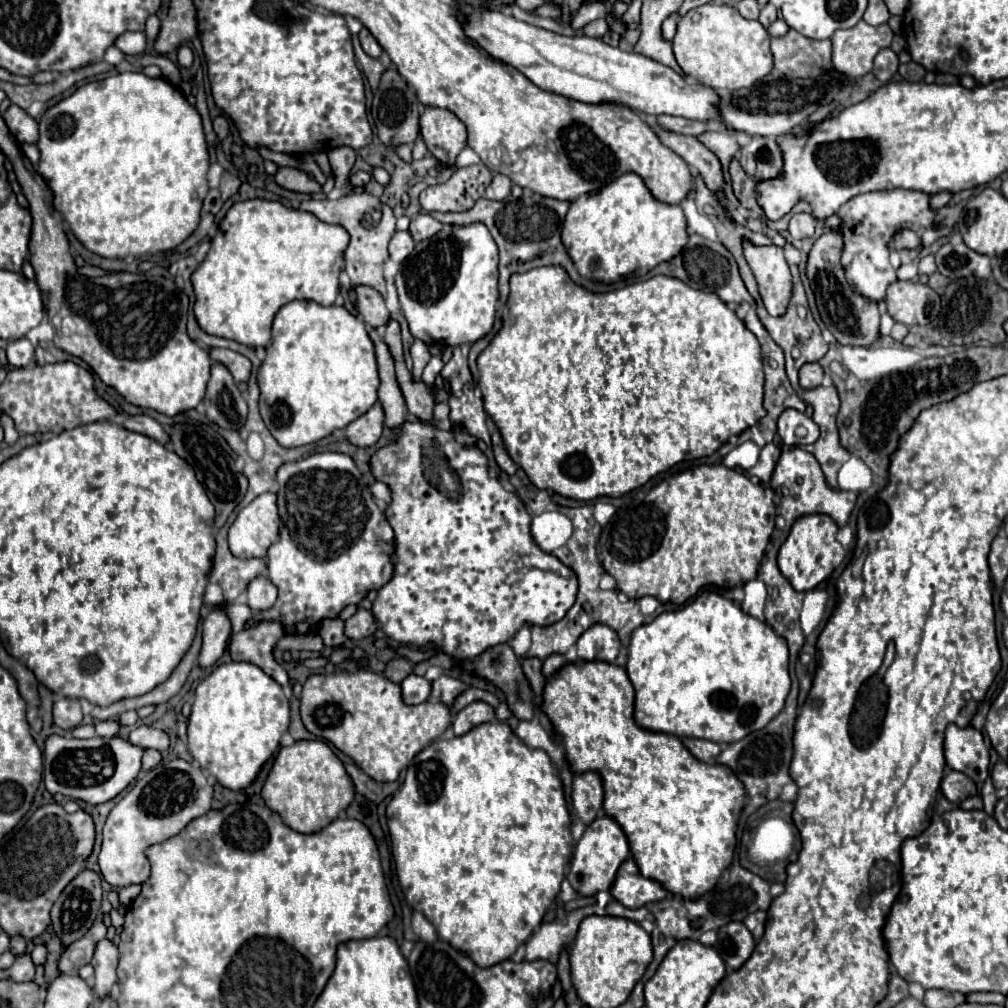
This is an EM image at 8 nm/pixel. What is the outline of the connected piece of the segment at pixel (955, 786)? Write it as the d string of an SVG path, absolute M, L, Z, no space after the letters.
M947 772L943 782L941 782L941 790L945 794L947 800L951 802L963 802L965 798L971 798L977 794L977 786L973 780L969 780L963 772Z

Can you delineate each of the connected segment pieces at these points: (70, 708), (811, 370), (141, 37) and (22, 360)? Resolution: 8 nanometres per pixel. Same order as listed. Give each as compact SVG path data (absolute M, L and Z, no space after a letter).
M73 698L57 700L53 704L53 722L63 730L77 728L83 722L83 710L79 706L79 700Z
M817 362L813 364L805 364L801 370L799 370L799 384L801 388L805 390L811 390L811 388L817 388L821 386L821 380L823 380L823 370Z
M125 32L115 40L115 46L123 54L143 54L145 52L145 34L143 32Z
M27 338L13 340L13 342L9 342L9 346L7 346L7 360L9 360L9 364L15 366L15 368L27 366L27 364L33 360L33 354L35 354L35 346L33 346Z

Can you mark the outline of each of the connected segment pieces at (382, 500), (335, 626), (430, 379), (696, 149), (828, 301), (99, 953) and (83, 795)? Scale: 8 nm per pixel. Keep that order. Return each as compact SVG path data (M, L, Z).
M376 481L371 487L371 493L379 505L379 509L383 512L387 510L387 504L391 502L391 491L388 486L381 482Z
M341 618L323 620L321 626L319 626L319 634L321 634L325 646L329 646L329 648L341 648L341 646L345 646L345 642L347 642L345 622L343 622Z
M431 358L431 360L429 360L429 364L427 364L427 366L425 366L425 370L423 370L423 382L425 382L425 386L427 386L427 388L431 388L435 394L439 392L437 384L435 384L435 378L437 378L437 374L441 372L441 368L443 368L441 358Z
M653 124L653 130L657 132L657 136L661 138L661 142L665 146L669 146L671 150L675 150L689 166L695 166L703 174L705 184L725 202L725 198L723 198L721 164L719 164L717 156L713 156L713 152L709 152L695 136L673 134L673 132L667 132L667 130L659 128L657 124Z
M829 230L823 236L819 236L807 256L807 278L811 284L811 290L815 294L817 310L821 314L821 320L829 328L829 332L835 336L839 344L847 346L871 346L879 338L879 308L877 302L861 296L855 292L855 288L845 278L845 270L839 262L839 254L843 248L843 236L839 230Z
M99 940L95 946L95 956L91 960L95 968L95 994L99 1000L111 996L111 988L117 982L117 948L113 942Z
M47 736L43 750L43 782L47 792L63 794L71 800L83 800L87 804L103 804L123 792L139 774L145 748L133 746L127 738L113 736L91 740Z

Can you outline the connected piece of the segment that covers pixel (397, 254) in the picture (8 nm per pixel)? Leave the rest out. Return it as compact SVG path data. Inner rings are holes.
M395 232L395 236L391 238L391 244L389 244L389 256L395 262L403 262L411 254L413 248L415 248L415 242L409 232Z

